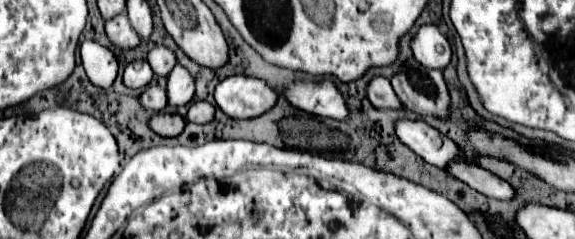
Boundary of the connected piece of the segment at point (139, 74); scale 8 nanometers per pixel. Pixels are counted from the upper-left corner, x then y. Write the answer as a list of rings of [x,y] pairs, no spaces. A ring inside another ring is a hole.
[[[137,59],[137,61],[131,61],[127,67],[125,67],[125,73],[123,73],[123,83],[129,87],[129,89],[143,89],[151,83],[153,79],[153,71],[149,67],[149,63],[145,59]]]

